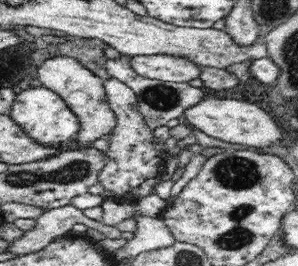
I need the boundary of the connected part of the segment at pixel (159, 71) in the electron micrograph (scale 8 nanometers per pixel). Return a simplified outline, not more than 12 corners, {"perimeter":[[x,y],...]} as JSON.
{"perimeter":[[168,54],[135,55],[142,77],[168,83],[196,79],[202,68]]}

